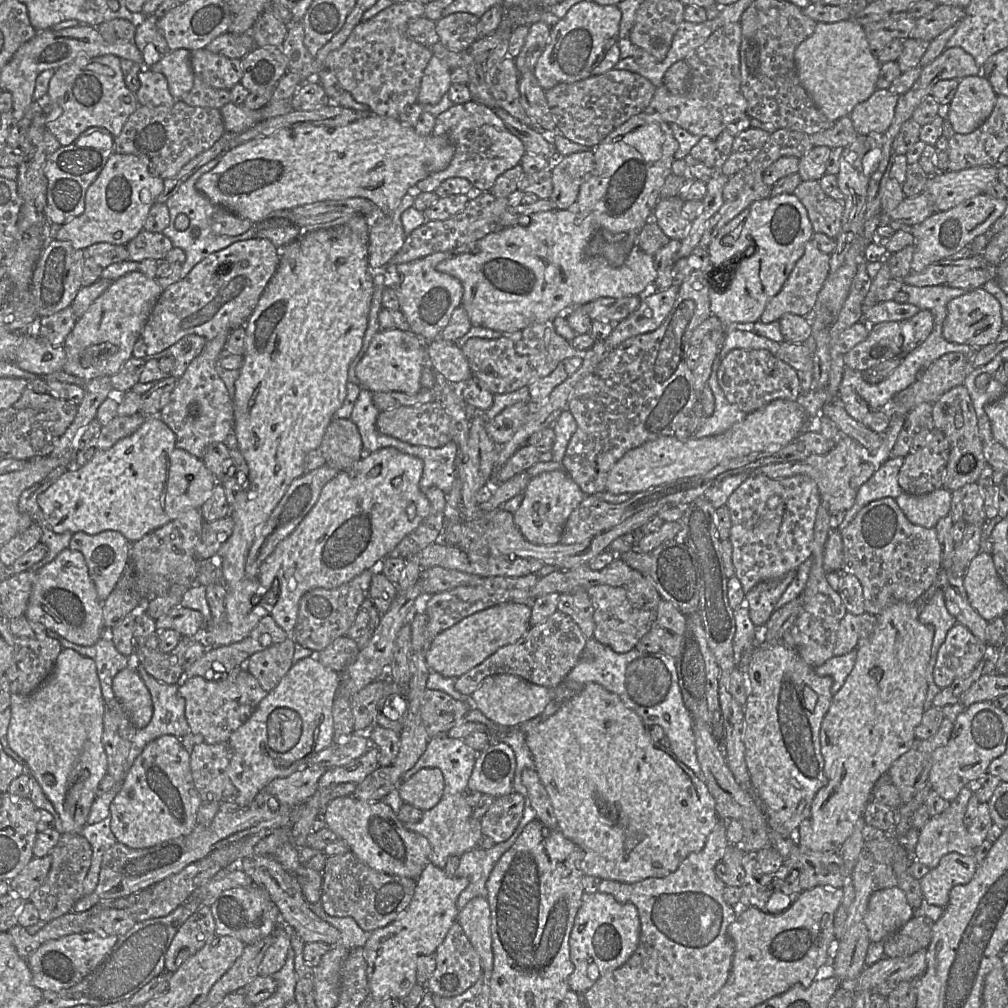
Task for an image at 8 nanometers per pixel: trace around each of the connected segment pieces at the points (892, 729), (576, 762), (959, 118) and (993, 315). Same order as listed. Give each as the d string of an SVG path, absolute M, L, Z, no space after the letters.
M893 602L877 616L877 622L868 639L861 641L853 669L840 690L832 696L831 705L820 728L821 754L827 785L821 788L811 804L810 816L797 829L796 844L815 852L837 852L851 836L857 822L863 819L878 779L891 765L907 753L916 737L915 729L924 713L928 684L926 669L931 656L934 628L919 620L918 603Z
M562 682L558 686L549 689L553 691L554 701L562 704L553 715L524 733L525 742L531 752L534 769L550 798L558 822L558 829L585 853L582 860L584 875L595 876L601 880L635 883L647 878L664 877L674 872L690 853L698 852L704 847L708 835L719 822L715 809L715 800L705 782L683 764L671 749L664 747L659 741L653 740L640 716L626 706L617 694L608 691L602 685L594 682L587 683L574 695L573 690L566 687Z
M983 75L959 80L956 93L944 109L944 116L955 133L968 134L979 127L991 114L997 95Z
M978 287L952 299L948 303L942 334L949 342L980 349L993 342L998 337L1003 326L1000 303L983 287Z

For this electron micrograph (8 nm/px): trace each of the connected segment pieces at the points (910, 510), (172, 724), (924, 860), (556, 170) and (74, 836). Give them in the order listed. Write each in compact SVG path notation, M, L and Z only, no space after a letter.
M940 488L921 495L903 492L895 500L912 524L935 528L938 521L950 513L951 498L951 491Z
M140 664L137 666L137 672L150 692L153 703L153 715L146 727L135 731L126 760L126 773L149 742L163 735L172 735L178 739L182 739L191 733L185 717L185 699L178 692L179 684L169 685L156 680Z
M970 786L963 787L945 811L930 818L919 832L918 842L913 852L915 861L924 864L931 870L937 867L941 858L948 853L956 852L963 856L974 856L976 848L969 841L969 831L964 823L968 802L972 795L973 790Z
M588 149L552 163L553 191L549 198L553 209L564 210L575 206L580 186L594 169L594 151Z
M62 833L50 855L52 863L46 879L27 900L34 904L39 913L39 920L45 923L71 912L75 903L85 895L83 883L91 865L92 847L81 833Z

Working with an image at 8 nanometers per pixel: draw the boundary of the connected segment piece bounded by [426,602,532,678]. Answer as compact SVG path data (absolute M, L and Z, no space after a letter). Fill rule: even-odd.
M506 602L463 618L432 638L426 653L428 667L432 672L444 677L460 677L481 664L499 648L514 644L524 636L531 627L529 624L531 609L529 604Z

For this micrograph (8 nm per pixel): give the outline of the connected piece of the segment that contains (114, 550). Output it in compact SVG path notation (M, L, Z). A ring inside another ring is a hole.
M108 530L96 535L77 532L72 535L69 548L83 554L100 601L108 598L126 568L130 545L118 531Z

